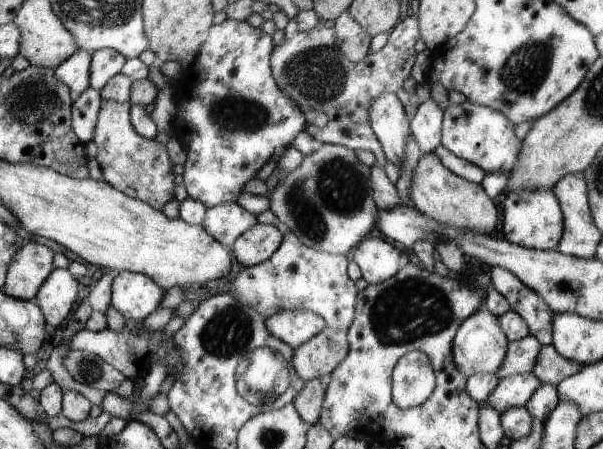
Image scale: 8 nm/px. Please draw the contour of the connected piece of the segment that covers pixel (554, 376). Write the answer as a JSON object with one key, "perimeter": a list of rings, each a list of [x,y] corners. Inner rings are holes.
{"perimeter":[[[542,345],[532,373],[541,379],[541,382],[557,386],[564,378],[574,375],[582,369],[582,364],[566,359],[553,345]]]}

